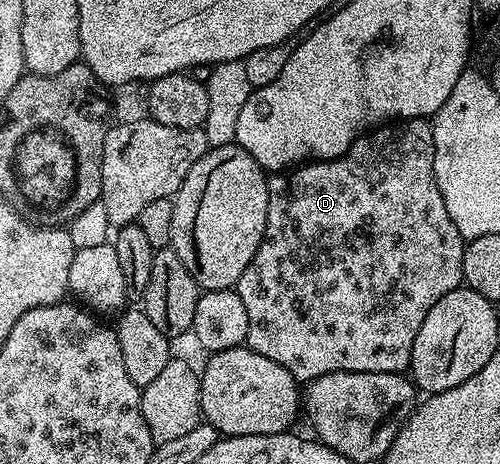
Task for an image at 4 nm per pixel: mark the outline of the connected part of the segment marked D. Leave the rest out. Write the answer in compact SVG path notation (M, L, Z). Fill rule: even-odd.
M411 117L409 119L399 120L397 123L387 123L381 127L375 128L373 131L367 131L361 137L357 137L350 146L350 150L342 157L336 157L333 161L315 161L313 163L303 164L301 167L295 168L293 171L278 171L269 178L268 181L268 219L266 220L266 230L262 236L260 247L256 251L256 255L252 255L252 263L248 263L248 267L244 271L244 275L240 275L236 286L240 299L244 299L244 308L248 311L248 323L250 330L245 339L245 344L249 348L255 349L260 355L264 355L268 359L272 359L276 363L283 365L286 370L293 375L299 382L309 383L316 377L323 377L325 373L402 373L410 364L410 356L412 355L412 347L416 335L420 331L420 327L424 323L424 319L428 315L428 311L440 300L444 295L448 295L453 289L459 288L463 284L462 279L462 250L464 248L464 239L460 235L460 231L456 227L456 223L452 223L452 215L448 215L448 207L444 207L444 195L440 195L440 187L436 183L436 175L434 174L434 127L429 120L420 117Z

